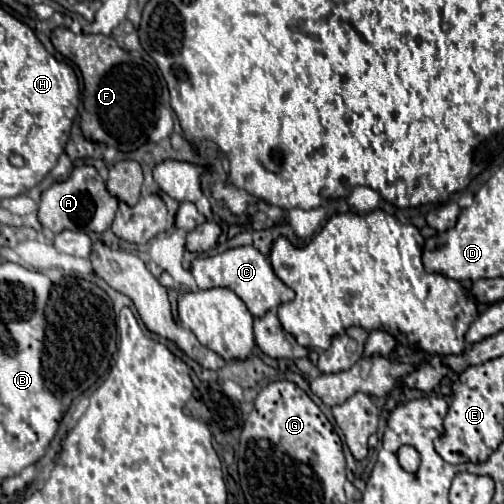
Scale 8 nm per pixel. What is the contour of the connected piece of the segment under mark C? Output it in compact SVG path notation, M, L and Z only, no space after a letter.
M236 247L236 249L228 249L220 255L214 257L204 257L204 259L196 259L192 263L192 275L198 283L200 289L212 289L212 287L226 287L230 291L234 291L244 305L248 307L248 311L254 317L262 317L264 313L276 309L282 303L288 303L294 299L294 291L290 287L286 287L272 271L272 265L266 261L266 257L254 249L254 247Z

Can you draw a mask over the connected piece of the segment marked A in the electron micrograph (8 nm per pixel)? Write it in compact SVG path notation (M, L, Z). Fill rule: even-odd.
M82 165L72 171L66 181L58 181L42 193L40 207L38 207L38 221L44 229L52 233L60 233L64 229L70 231L84 231L84 233L102 233L110 227L118 209L118 201L108 195L102 177L96 173L94 167Z

